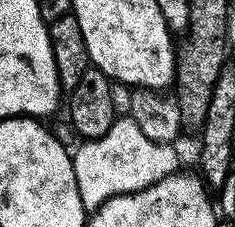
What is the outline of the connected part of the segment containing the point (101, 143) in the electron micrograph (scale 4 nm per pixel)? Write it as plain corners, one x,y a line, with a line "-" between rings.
131,116
118,117
111,124
111,128
103,136
82,141
81,147
72,151
72,160
75,172
75,184
78,185
79,196
82,197
82,204
86,211
98,210
109,198
114,198
120,194
134,194
148,186
154,186
159,180
163,180
167,174
178,173
177,166
177,146
156,142
149,139
140,130
139,124

